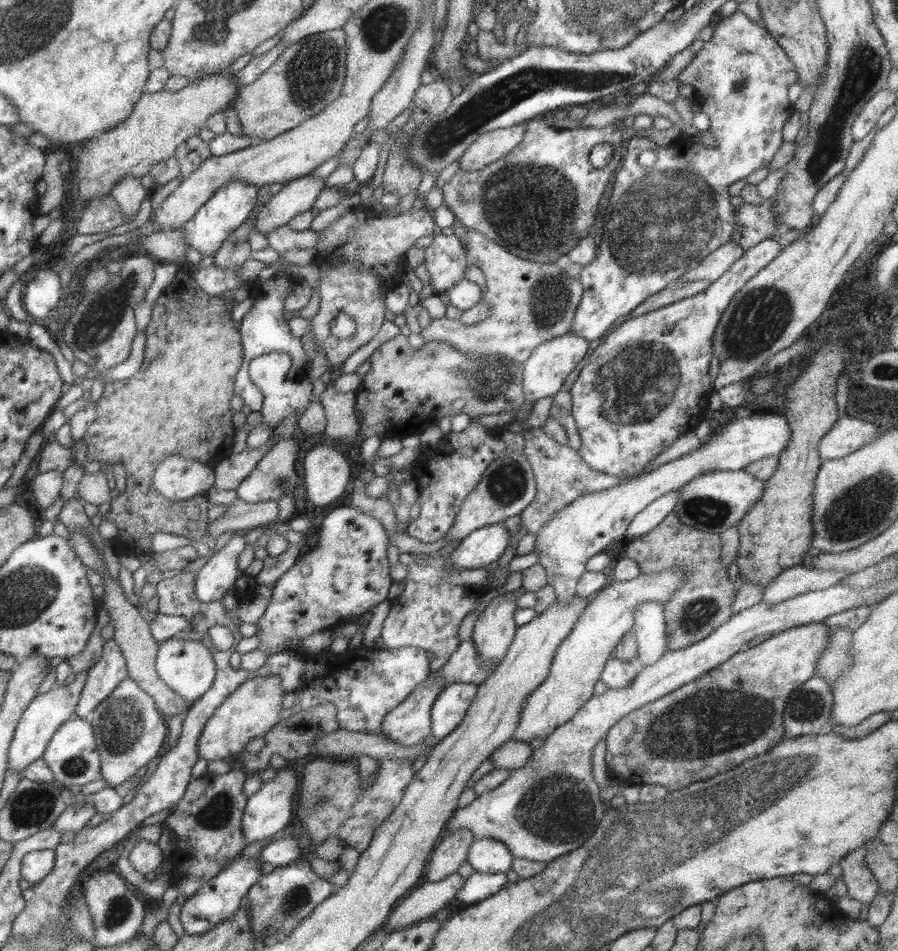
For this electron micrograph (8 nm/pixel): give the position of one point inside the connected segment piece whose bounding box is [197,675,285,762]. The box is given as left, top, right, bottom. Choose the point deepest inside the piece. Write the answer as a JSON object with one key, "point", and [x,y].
{"point":[249,712]}

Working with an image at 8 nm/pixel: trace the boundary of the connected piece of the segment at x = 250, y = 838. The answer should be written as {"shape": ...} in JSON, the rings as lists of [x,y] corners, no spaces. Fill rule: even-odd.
{"shape":[[[291,768],[279,769],[274,777],[262,782],[259,790],[247,798],[240,828],[245,845],[263,838],[269,838],[289,825],[289,820],[292,820],[291,816],[293,816],[291,799],[296,798],[297,790],[299,790],[298,780],[299,778],[296,777]]]}

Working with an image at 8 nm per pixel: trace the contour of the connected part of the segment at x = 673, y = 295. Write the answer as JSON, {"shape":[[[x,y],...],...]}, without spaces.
{"shape":[[[679,280],[679,282],[674,282],[673,284],[665,286],[663,290],[659,290],[659,292],[656,294],[645,298],[645,300],[640,302],[634,310],[629,312],[629,314],[625,314],[617,318],[611,324],[611,326],[609,326],[609,328],[598,338],[598,342],[603,341],[605,336],[611,334],[611,332],[617,329],[617,326],[620,326],[623,322],[640,316],[641,314],[646,314],[653,310],[658,310],[659,308],[668,306],[668,304],[673,304],[673,302],[677,302],[683,298],[688,298],[694,296],[695,294],[702,293],[703,290],[709,286],[709,284],[709,281],[705,280],[697,280],[685,283],[681,283],[681,280]]]}

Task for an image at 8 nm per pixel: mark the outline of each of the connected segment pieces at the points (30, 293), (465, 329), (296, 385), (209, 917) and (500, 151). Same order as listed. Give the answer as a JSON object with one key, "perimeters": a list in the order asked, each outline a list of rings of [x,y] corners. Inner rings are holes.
{"perimeters":[[[[51,270],[35,272],[33,280],[27,282],[22,298],[28,320],[45,323],[48,313],[57,307],[60,295],[59,280]]],[[[468,230],[461,242],[467,262],[477,266],[485,277],[487,291],[482,295],[481,301],[487,306],[489,317],[473,326],[454,325],[452,320],[444,317],[433,318],[419,332],[422,342],[437,341],[451,344],[453,348],[472,359],[497,354],[522,364],[540,342],[569,333],[575,310],[583,294],[583,288],[577,279],[568,277],[555,263],[541,264],[517,258],[474,230]]],[[[269,352],[261,356],[253,357],[248,364],[249,381],[257,387],[261,395],[261,414],[262,424],[271,427],[273,430],[284,418],[303,412],[307,404],[311,403],[312,384],[307,378],[297,381],[288,381],[286,379],[287,371],[291,368],[290,356],[284,352]]],[[[239,858],[210,878],[180,906],[179,920],[187,935],[201,934],[237,914],[250,886],[261,876],[261,859]]],[[[521,123],[480,134],[458,158],[458,170],[481,170],[495,160],[503,158],[521,142],[526,125],[527,123]]]]}

